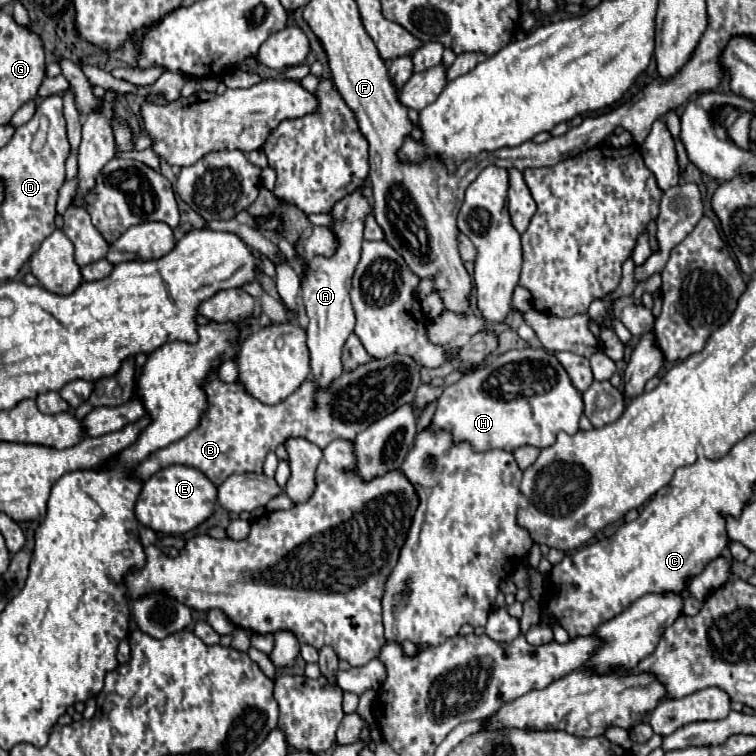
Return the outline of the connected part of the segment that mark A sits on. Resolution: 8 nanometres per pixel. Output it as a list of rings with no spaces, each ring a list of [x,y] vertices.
[[[361,189],[347,195],[339,203],[333,205],[331,215],[335,217],[333,231],[341,243],[333,257],[315,257],[307,271],[301,277],[301,297],[305,303],[305,311],[309,317],[307,325],[307,347],[311,351],[311,381],[317,389],[327,389],[331,381],[335,381],[343,373],[341,353],[347,337],[355,327],[355,313],[349,299],[351,277],[359,263],[361,243],[363,243],[363,219],[371,213],[371,205],[361,195]]]

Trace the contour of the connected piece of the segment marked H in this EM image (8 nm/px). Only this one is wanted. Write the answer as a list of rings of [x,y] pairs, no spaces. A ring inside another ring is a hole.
[[[525,347],[521,351],[507,351],[495,357],[495,361],[489,367],[475,371],[471,375],[463,375],[457,383],[447,385],[441,397],[437,399],[437,409],[433,413],[429,431],[431,433],[447,431],[455,443],[469,443],[477,453],[489,449],[515,451],[517,447],[523,445],[543,449],[557,441],[559,431],[575,435],[579,431],[581,413],[583,413],[581,393],[571,385],[571,379],[559,365],[559,361],[543,349]]]

